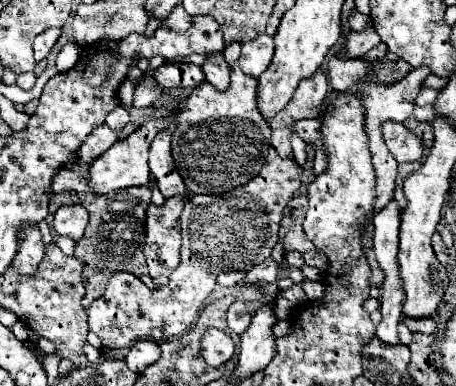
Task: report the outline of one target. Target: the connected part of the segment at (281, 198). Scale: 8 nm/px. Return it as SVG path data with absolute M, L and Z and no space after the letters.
M323 69L311 79L301 81L289 105L269 123L271 139L263 169L247 185L241 185L223 195L193 195L181 213L181 263L171 273L169 283L157 289L147 289L129 273L115 273L105 293L87 309L89 329L103 341L103 347L123 349L137 339L165 341L187 333L197 321L203 301L215 289L215 277L227 271L249 271L271 257L279 239L279 221L283 209L301 185L301 167L293 159L291 133L293 123L305 117L317 117L323 109L323 99L329 91L329 81Z

